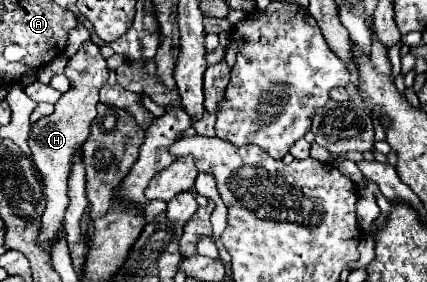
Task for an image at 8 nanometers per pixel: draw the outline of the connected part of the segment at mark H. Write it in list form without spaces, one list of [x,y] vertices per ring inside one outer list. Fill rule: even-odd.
[[[87,40],[87,42],[81,44],[81,48],[75,52],[75,56],[69,58],[65,74],[75,84],[75,90],[65,92],[59,98],[59,102],[55,104],[55,112],[51,116],[37,120],[33,124],[33,130],[31,130],[31,136],[29,136],[33,162],[43,176],[43,194],[47,198],[47,208],[45,208],[45,214],[43,214],[43,228],[41,228],[41,234],[39,234],[39,244],[45,250],[49,250],[51,242],[55,240],[55,236],[61,230],[63,216],[65,216],[65,210],[67,210],[67,204],[69,204],[67,178],[69,178],[69,172],[71,172],[71,160],[73,160],[73,154],[87,140],[91,120],[95,118],[95,104],[99,102],[99,90],[103,88],[103,84],[109,78],[109,68],[107,68],[107,60],[99,52],[99,46],[93,44],[91,40]]]

